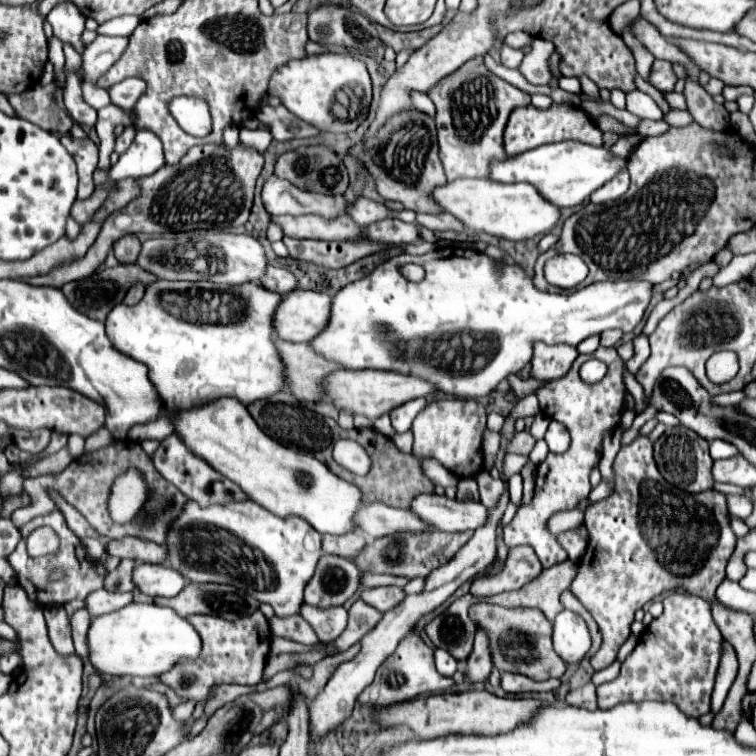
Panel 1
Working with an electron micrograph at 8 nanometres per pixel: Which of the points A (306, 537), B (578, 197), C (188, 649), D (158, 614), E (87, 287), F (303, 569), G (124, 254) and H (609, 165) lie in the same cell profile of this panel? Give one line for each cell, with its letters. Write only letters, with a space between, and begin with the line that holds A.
A F
B H
C D
E
G

